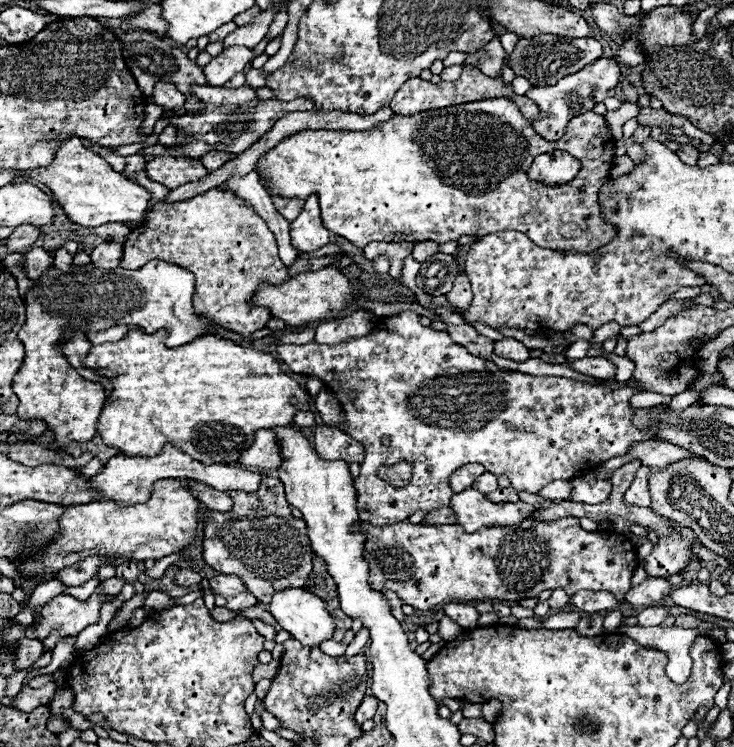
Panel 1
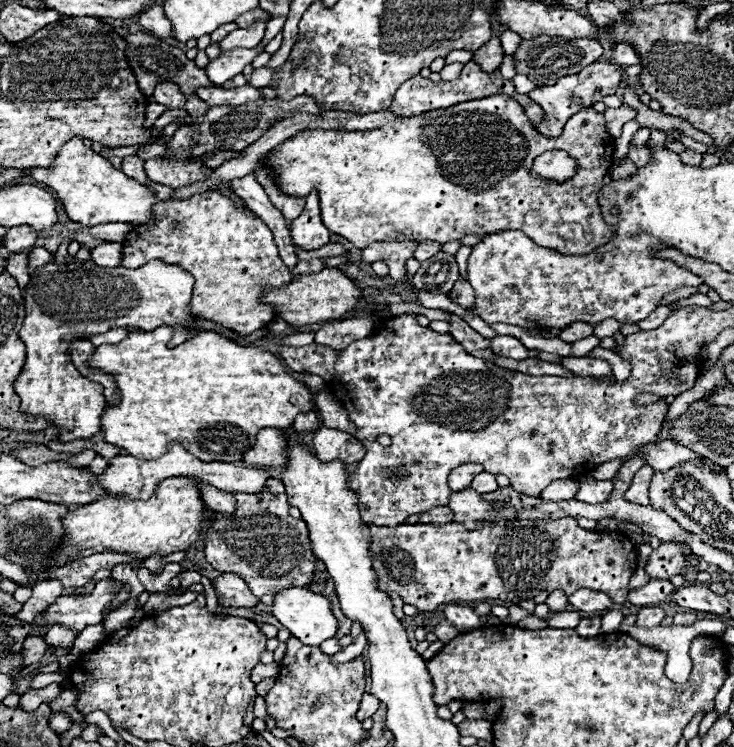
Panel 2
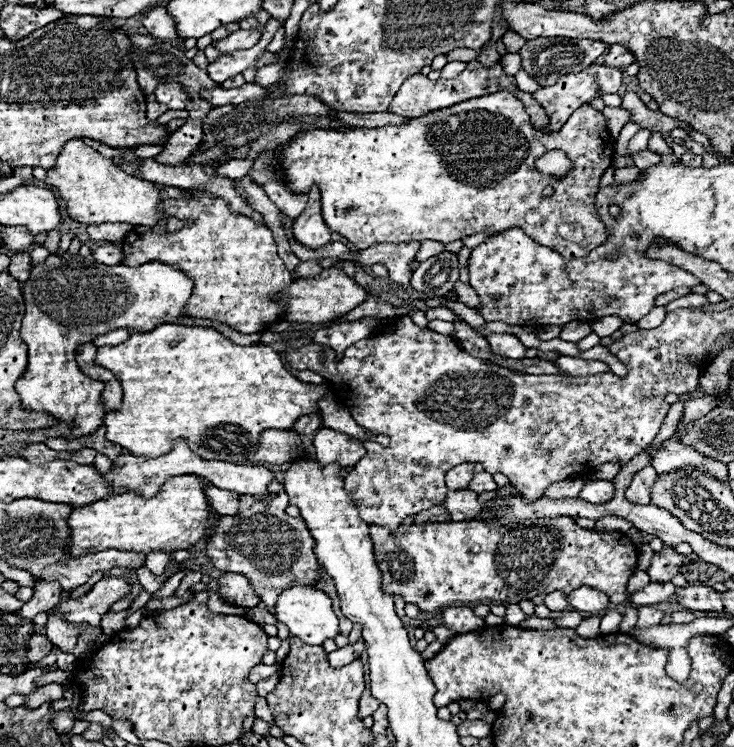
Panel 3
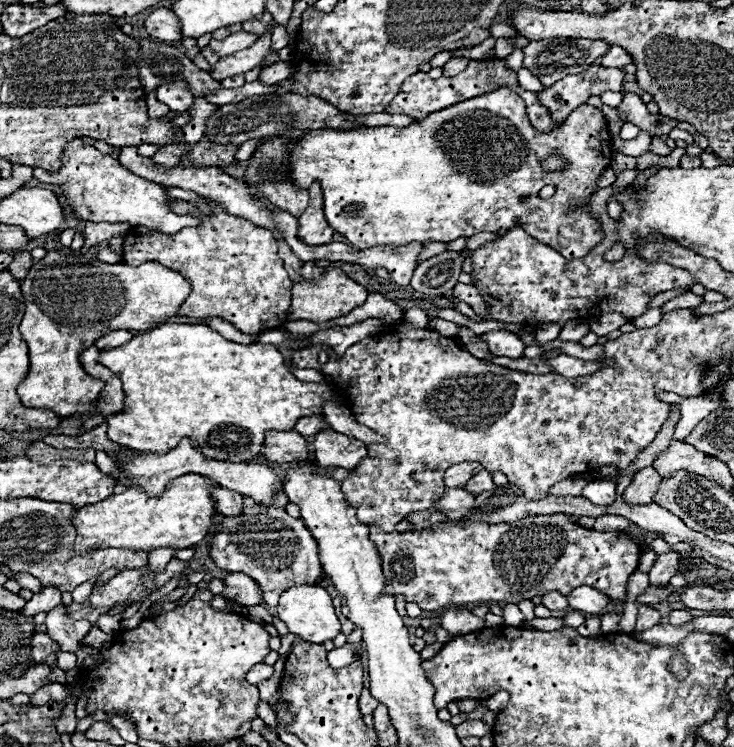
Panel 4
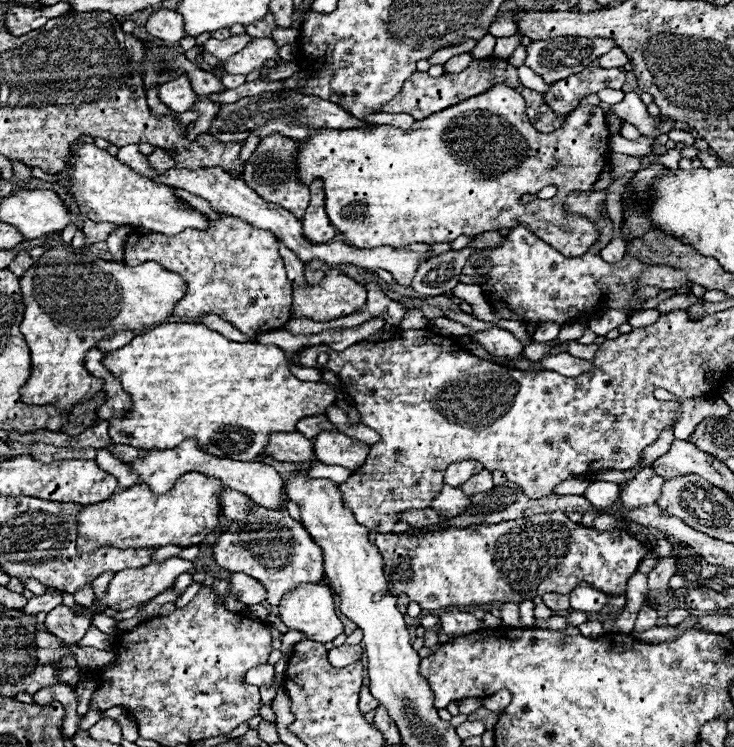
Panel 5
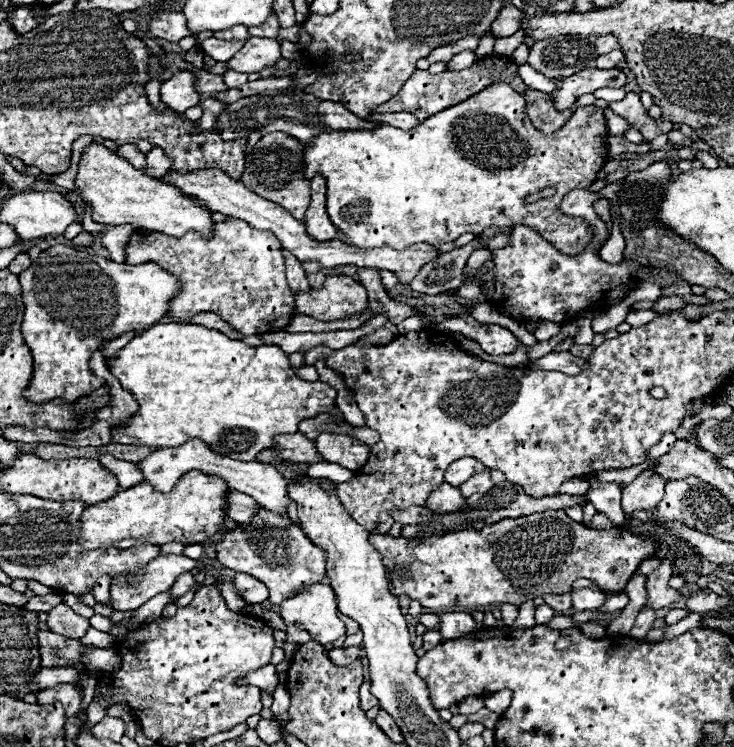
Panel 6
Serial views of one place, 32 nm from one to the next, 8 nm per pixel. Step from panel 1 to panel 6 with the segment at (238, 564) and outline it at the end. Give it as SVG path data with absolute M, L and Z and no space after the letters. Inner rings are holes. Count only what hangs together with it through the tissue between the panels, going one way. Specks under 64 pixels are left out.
M264 508L248 526L238 524L234 530L224 534L216 546L216 554L222 566L260 578L260 582L264 582L270 590L268 602L272 606L278 606L302 588L318 584L326 578L326 552L314 546L302 528L292 524L288 516L276 516Z

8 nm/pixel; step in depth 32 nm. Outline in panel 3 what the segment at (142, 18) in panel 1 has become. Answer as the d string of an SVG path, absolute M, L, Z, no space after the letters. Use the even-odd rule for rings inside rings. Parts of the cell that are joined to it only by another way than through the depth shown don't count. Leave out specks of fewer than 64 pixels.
M156 6L148 12L148 16L142 20L142 26L148 30L150 36L160 38L160 40L174 40L178 38L176 32L176 22L172 20L172 16L168 14L166 8Z

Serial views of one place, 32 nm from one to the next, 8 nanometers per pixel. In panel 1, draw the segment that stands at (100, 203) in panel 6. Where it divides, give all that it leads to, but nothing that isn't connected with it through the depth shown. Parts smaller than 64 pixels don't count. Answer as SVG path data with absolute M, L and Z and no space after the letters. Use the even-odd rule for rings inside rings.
M76 136L68 138L66 142L61 144L55 154L54 160L52 160L52 166L30 170L30 178L46 184L54 192L54 198L58 198L58 202L62 204L66 216L72 222L82 224L86 228L96 228L96 226L108 224L108 222L144 222L148 206L152 202L152 196L150 196L150 192L146 188L142 188L140 184L128 180L124 174L114 172L112 166L102 156L98 156L92 150L84 148L82 142L80 142L80 138L76 138Z

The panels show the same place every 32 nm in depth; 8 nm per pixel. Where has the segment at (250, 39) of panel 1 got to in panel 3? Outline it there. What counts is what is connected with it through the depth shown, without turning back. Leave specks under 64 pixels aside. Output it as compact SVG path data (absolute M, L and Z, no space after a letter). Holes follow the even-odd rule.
M238 30L236 34L228 36L226 40L212 42L212 46L214 46L220 54L230 54L230 52L234 52L234 50L252 48L252 46L260 40L260 36L262 36L260 30Z

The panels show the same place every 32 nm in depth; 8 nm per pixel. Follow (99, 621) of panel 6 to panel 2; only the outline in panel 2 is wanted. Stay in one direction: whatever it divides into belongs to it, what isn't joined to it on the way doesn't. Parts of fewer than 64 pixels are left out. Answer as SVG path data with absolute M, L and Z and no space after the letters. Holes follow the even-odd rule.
M136 598L128 600L128 604L116 612L110 612L106 618L104 618L104 632L110 636L122 628L126 628L128 620L134 616L134 604L136 604Z

